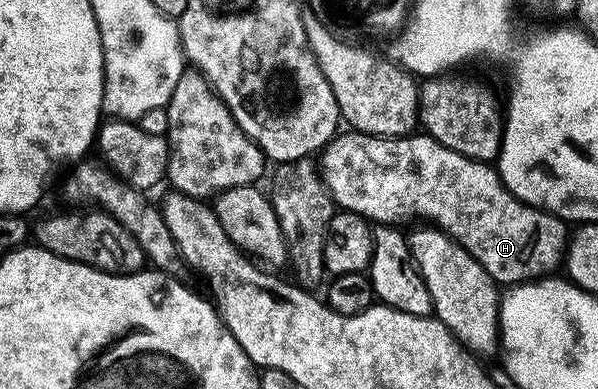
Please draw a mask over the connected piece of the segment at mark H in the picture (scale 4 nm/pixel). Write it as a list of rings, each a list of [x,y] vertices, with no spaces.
[[[360,132],[338,133],[330,142],[325,145],[325,149],[320,151],[319,175],[329,194],[333,197],[334,203],[341,210],[350,210],[353,214],[361,214],[368,218],[373,224],[402,224],[409,222],[418,214],[422,218],[422,223],[432,224],[444,234],[448,234],[453,241],[457,242],[470,254],[475,261],[493,277],[494,282],[498,284],[524,284],[526,282],[536,282],[543,278],[548,278],[554,273],[557,265],[562,265],[563,259],[567,254],[567,229],[566,223],[558,218],[556,214],[550,214],[547,210],[539,210],[536,206],[529,206],[526,202],[520,202],[518,198],[510,191],[506,190],[501,182],[501,175],[488,162],[476,162],[474,158],[463,156],[443,144],[439,144],[434,138],[430,138],[424,132],[414,132],[408,136],[400,138],[379,138],[376,134],[363,134]]]

